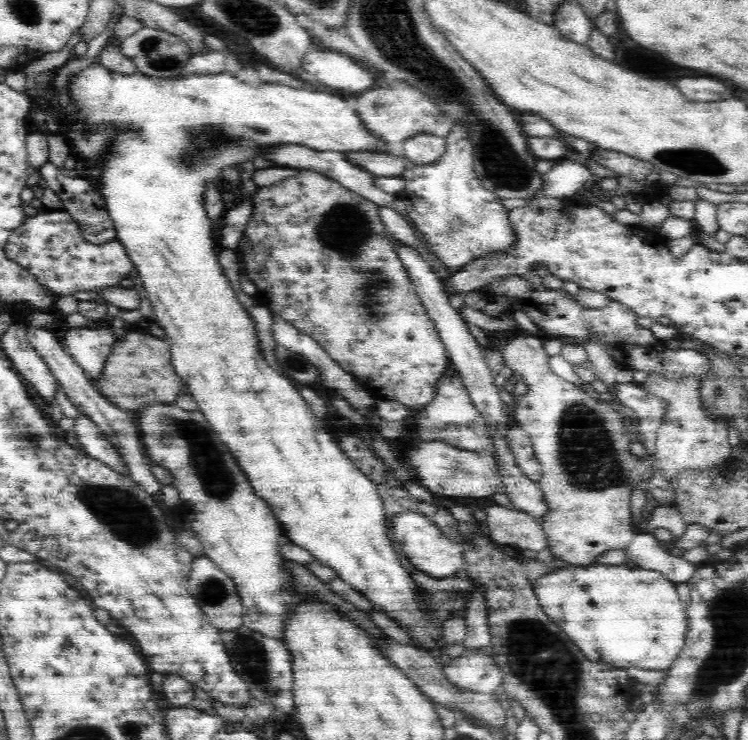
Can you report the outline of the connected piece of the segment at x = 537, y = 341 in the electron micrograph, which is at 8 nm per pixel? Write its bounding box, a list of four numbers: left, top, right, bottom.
[502,335,731,564]

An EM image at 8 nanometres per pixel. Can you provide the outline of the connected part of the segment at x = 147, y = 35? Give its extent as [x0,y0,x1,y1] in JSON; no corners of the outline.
[119,26,194,78]

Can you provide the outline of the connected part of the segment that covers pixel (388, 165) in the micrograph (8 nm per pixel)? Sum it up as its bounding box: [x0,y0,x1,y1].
[344,151,411,177]

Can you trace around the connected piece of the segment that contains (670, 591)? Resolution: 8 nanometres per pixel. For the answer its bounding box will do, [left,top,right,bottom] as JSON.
[534,566,686,670]

